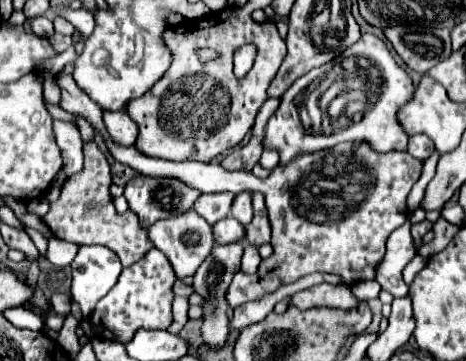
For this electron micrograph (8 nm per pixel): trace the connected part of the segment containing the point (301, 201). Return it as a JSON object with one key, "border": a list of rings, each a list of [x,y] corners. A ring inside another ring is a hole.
{"border":[[[57,72],[57,86],[63,90],[61,108],[71,114],[85,116],[93,128],[101,130],[113,158],[121,164],[131,166],[133,170],[145,176],[175,176],[201,192],[261,192],[265,196],[269,222],[273,228],[271,246],[273,254],[261,260],[255,274],[237,272],[229,290],[227,300],[231,308],[237,308],[245,302],[261,300],[267,294],[273,294],[277,288],[291,284],[311,272],[325,272],[339,276],[347,286],[355,286],[365,280],[375,280],[379,262],[385,256],[385,242],[389,234],[403,224],[407,218],[407,194],[421,174],[421,160],[415,160],[409,152],[371,152],[367,144],[339,144],[327,152],[315,152],[313,156],[299,156],[287,164],[287,168],[275,168],[269,178],[261,180],[247,172],[229,172],[223,170],[217,162],[167,162],[159,158],[143,156],[133,146],[117,146],[111,142],[103,120],[101,108],[95,104],[73,80],[71,74]],[[343,196],[365,196],[361,204],[347,208]],[[317,206],[323,214],[323,220],[317,220]]]}

